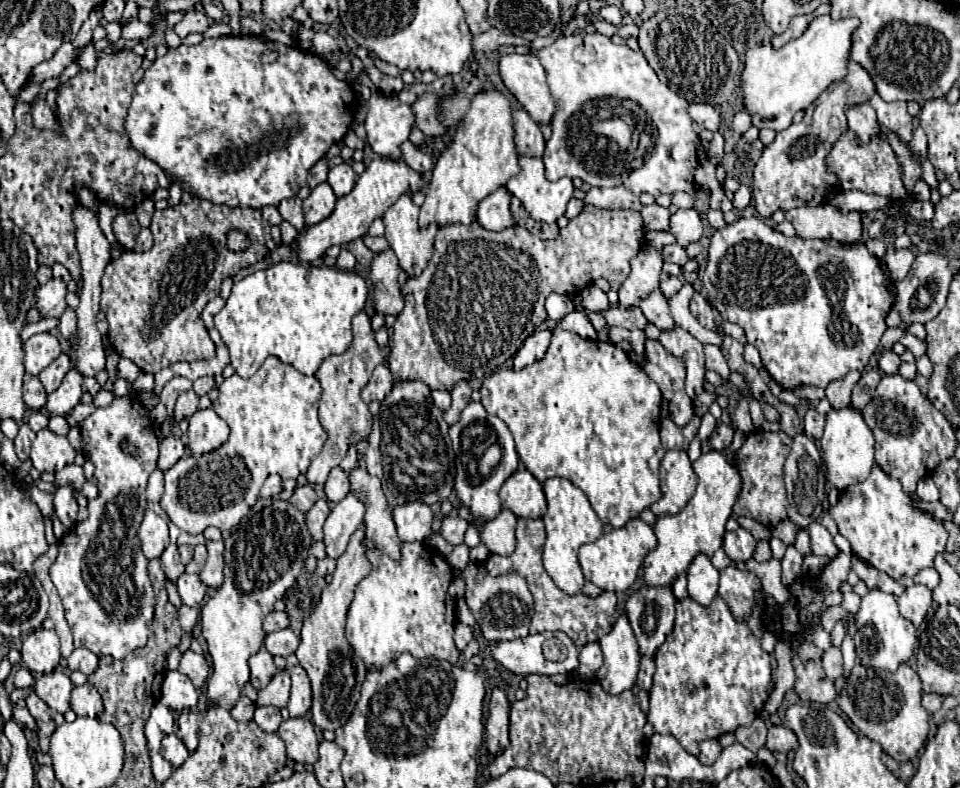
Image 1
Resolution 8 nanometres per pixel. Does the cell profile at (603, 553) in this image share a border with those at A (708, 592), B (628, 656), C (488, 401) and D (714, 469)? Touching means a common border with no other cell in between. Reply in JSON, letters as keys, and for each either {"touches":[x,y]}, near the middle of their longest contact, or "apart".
{"A":"apart","B":"apart","C":{"touches":[625,523]},"D":{"touches":[650,550]}}

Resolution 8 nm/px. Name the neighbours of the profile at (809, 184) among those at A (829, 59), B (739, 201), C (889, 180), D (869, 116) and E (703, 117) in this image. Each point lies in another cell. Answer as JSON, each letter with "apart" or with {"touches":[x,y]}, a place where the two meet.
{"A":{"touches":[829,85]},"B":{"touches":[750,195]},"C":{"touches":[827,155]},"D":{"touches":[852,105]},"E":"apart"}

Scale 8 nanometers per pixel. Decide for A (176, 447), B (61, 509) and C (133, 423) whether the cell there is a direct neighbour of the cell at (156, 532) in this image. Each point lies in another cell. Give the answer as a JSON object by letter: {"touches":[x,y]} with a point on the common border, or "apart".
{"A":"apart","B":"apart","C":{"touches":[138,536]}}

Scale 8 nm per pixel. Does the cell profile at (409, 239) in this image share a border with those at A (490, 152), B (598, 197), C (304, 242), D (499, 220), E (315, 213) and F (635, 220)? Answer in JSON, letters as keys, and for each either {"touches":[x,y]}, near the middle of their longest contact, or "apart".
{"A":{"touches":[428,226]},"B":"apart","C":{"touches":[394,202]},"D":"apart","E":"apart","F":{"touches":[429,259]}}

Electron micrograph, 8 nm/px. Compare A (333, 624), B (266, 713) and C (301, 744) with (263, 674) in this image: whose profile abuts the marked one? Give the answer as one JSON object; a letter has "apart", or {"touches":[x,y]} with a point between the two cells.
{"A":"apart","B":"apart","C":"apart"}

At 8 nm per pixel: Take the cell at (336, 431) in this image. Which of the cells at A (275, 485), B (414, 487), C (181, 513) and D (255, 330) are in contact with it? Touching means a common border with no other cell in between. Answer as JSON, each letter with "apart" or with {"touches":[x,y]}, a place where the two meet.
{"A":"apart","B":{"touches":[371,428]},"C":{"touches":[319,423]},"D":{"touches":[347,347]}}

